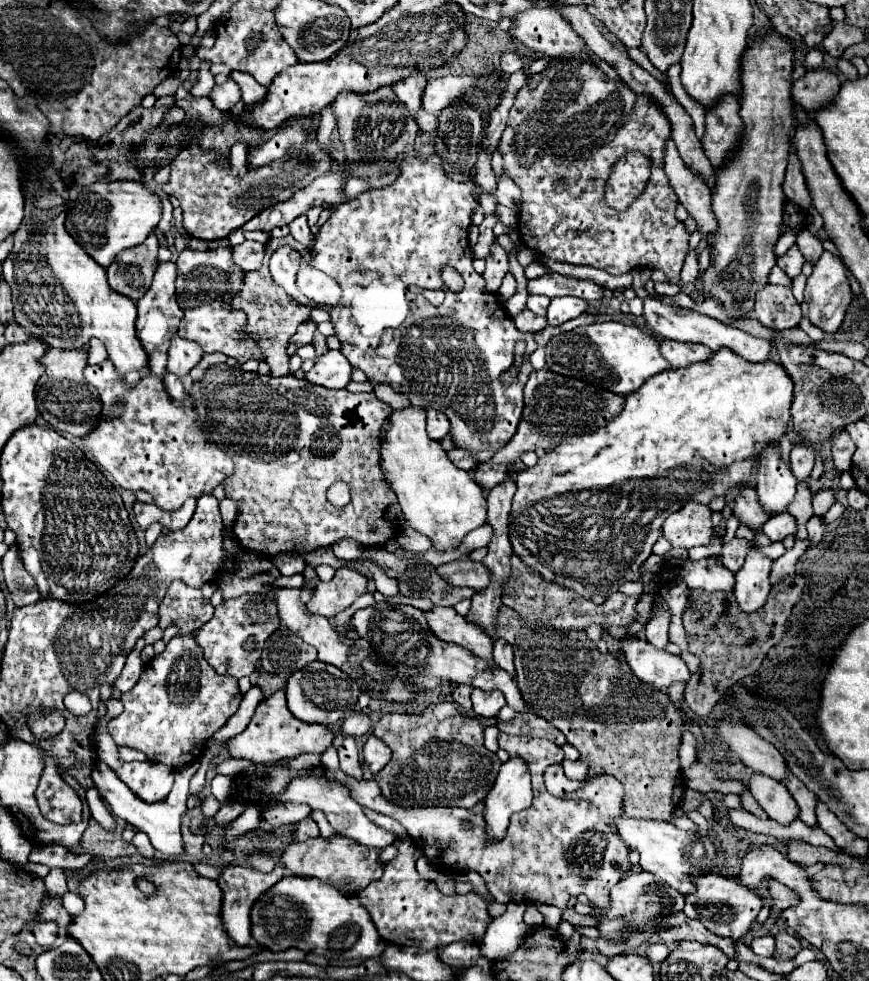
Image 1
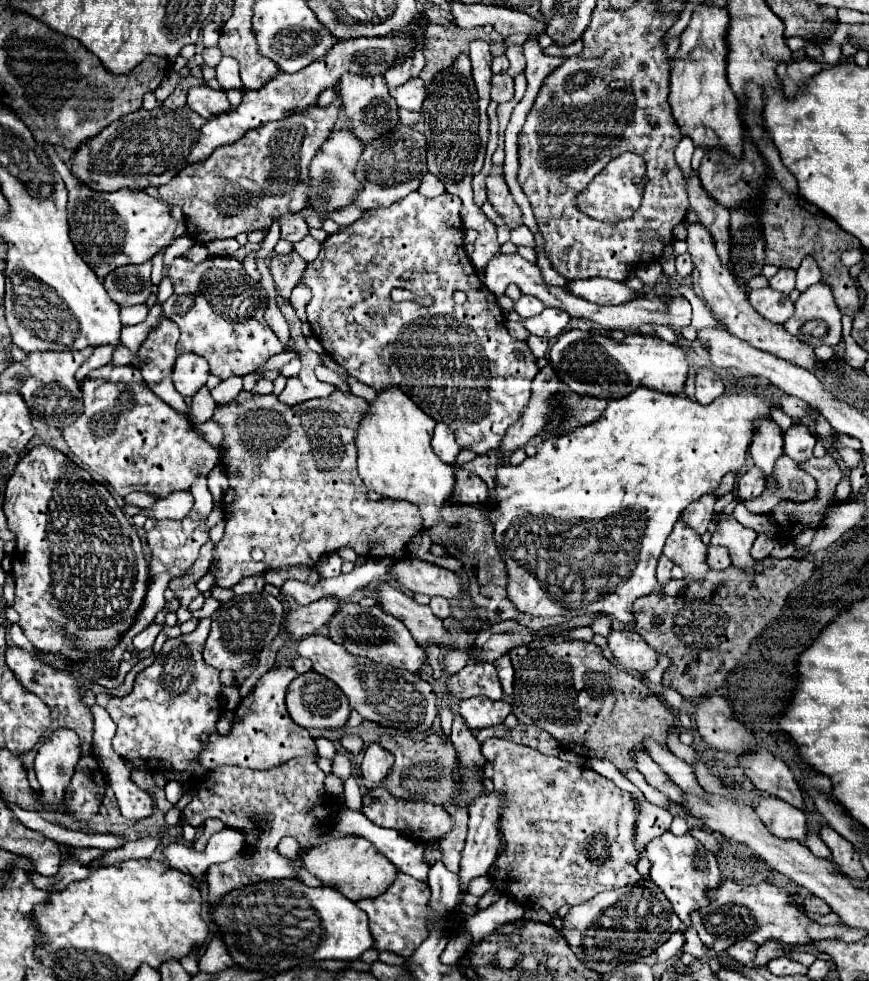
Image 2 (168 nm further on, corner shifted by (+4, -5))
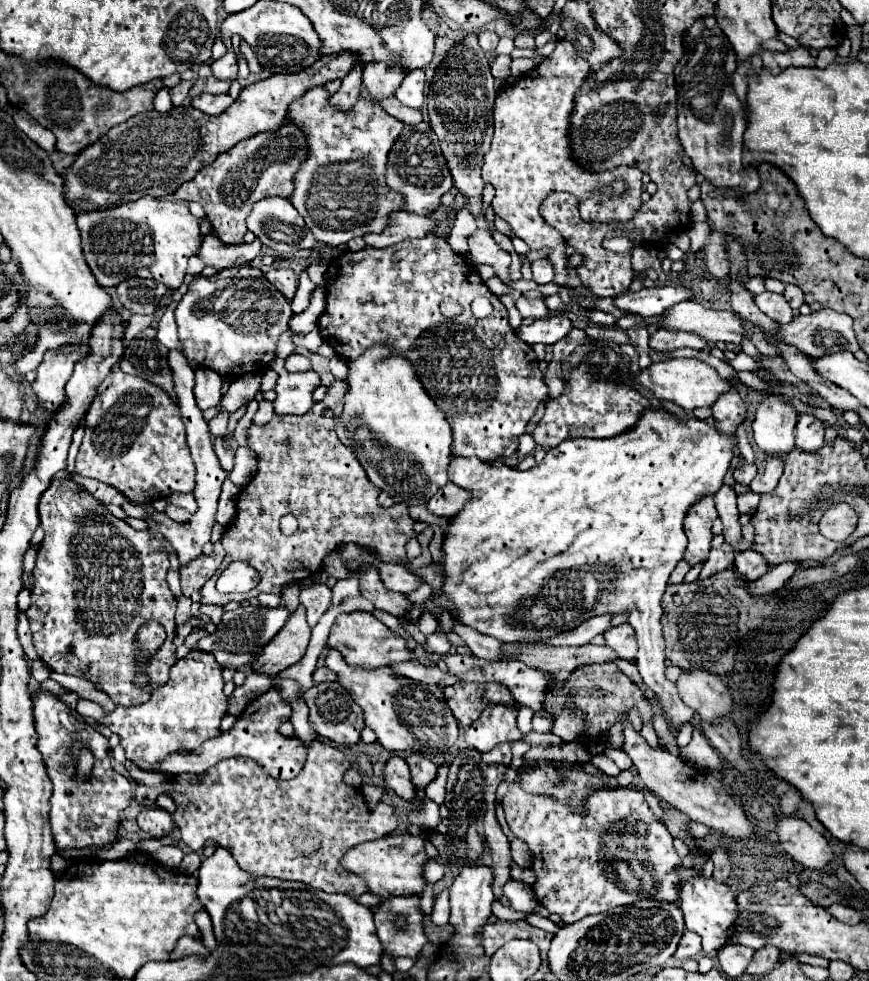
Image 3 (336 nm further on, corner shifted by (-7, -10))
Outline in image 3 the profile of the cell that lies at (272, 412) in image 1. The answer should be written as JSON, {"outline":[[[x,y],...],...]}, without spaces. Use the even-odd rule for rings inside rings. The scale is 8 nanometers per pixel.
{"outline":[[[334,381],[326,393],[326,397],[322,401],[318,401],[308,413],[304,413],[302,417],[298,415],[284,415],[284,417],[274,417],[272,421],[268,421],[266,425],[256,425],[252,423],[248,427],[248,447],[258,455],[258,471],[252,477],[252,481],[240,489],[238,495],[238,515],[236,521],[224,531],[222,535],[222,545],[226,551],[226,557],[220,565],[220,569],[216,571],[216,575],[206,581],[206,585],[202,587],[202,603],[228,603],[228,601],[244,601],[250,597],[256,597],[258,593],[280,593],[282,587],[286,583],[292,581],[304,581],[312,575],[316,575],[322,569],[322,561],[324,557],[328,557],[330,553],[334,553],[340,545],[346,543],[356,543],[368,551],[372,551],[380,561],[386,563],[402,563],[406,561],[406,543],[416,537],[420,541],[422,553],[414,559],[410,559],[410,567],[420,569],[432,563],[430,551],[428,551],[428,543],[434,535],[434,529],[428,525],[424,531],[416,531],[416,523],[406,505],[392,505],[390,509],[380,507],[378,505],[378,495],[380,489],[376,485],[372,485],[368,481],[368,475],[364,473],[364,469],[360,467],[360,463],[356,467],[350,467],[350,449],[346,449],[346,445],[336,439],[336,419],[340,417],[342,409],[344,409],[344,397],[348,393],[348,385],[346,381]],[[284,515],[294,515],[298,519],[298,531],[294,535],[284,535],[280,531],[280,519]],[[232,561],[242,561],[248,563],[250,567],[254,567],[260,573],[260,583],[248,591],[248,593],[234,593],[234,595],[222,595],[216,591],[216,577],[232,563]]]}

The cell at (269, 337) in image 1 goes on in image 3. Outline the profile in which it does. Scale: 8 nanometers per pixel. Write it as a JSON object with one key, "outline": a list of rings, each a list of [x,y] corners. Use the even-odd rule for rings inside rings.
{"outline":[[[262,399],[262,401],[260,401],[260,407],[258,407],[258,413],[254,415],[252,421],[254,421],[256,425],[264,425],[264,423],[268,423],[272,417],[274,417],[274,405],[272,405],[272,401]]]}

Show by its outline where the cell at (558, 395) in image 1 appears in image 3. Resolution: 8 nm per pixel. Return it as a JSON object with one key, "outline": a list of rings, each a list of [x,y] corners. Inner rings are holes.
{"outline":[[[448,483],[444,489],[440,489],[440,493],[436,493],[436,497],[432,497],[428,501],[428,509],[434,515],[454,517],[456,513],[460,513],[464,509],[464,505],[470,501],[470,497],[472,497],[472,493],[468,489]]]}

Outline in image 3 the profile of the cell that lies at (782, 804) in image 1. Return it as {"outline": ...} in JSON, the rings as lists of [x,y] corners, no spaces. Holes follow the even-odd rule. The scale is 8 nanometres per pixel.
{"outline":[[[782,817],[776,821],[778,839],[794,861],[810,869],[822,869],[832,859],[832,851],[822,833],[800,817]]]}

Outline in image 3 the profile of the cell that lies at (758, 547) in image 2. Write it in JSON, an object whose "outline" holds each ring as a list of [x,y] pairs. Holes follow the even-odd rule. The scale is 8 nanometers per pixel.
{"outline":[[[746,549],[746,551],[740,551],[736,553],[736,559],[734,563],[730,565],[730,569],[734,569],[736,573],[748,577],[748,581],[754,581],[754,579],[760,579],[764,577],[772,565],[766,561],[764,555],[760,555],[758,551],[754,549]]]}

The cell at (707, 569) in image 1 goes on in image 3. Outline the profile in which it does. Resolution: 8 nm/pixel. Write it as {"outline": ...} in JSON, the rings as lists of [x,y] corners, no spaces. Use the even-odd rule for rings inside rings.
{"outline":[[[704,497],[698,501],[684,519],[684,531],[688,535],[688,547],[684,551],[684,561],[688,565],[698,565],[708,559],[712,543],[712,523],[718,517],[714,497]]]}

